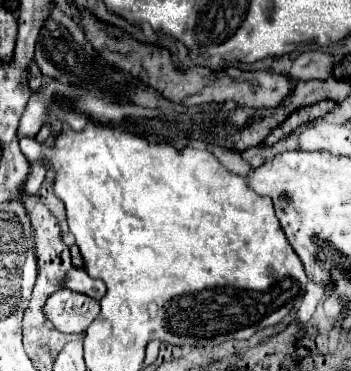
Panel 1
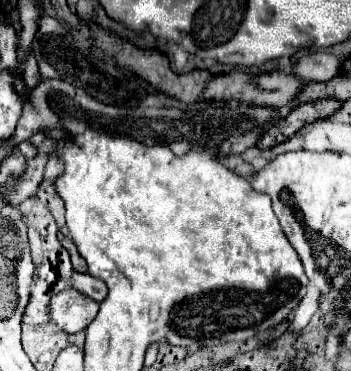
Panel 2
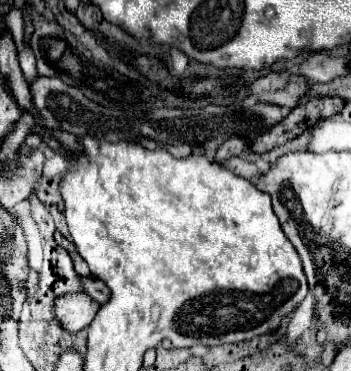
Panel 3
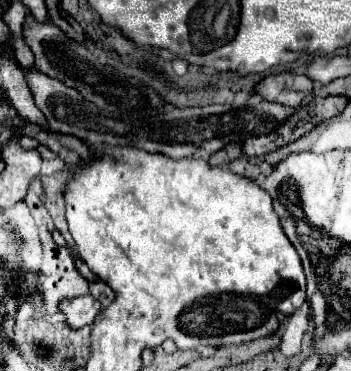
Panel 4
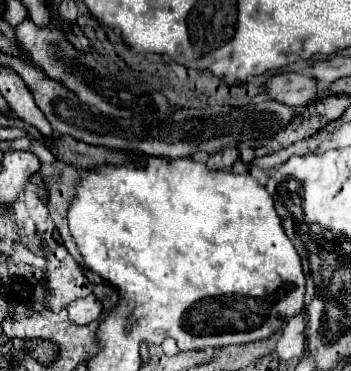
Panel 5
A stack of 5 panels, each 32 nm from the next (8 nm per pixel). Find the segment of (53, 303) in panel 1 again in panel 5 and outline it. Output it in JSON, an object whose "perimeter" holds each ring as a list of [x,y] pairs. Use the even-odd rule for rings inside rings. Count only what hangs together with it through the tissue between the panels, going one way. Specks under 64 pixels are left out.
{"perimeter":[[[90,294],[90,296],[74,300],[72,304],[66,306],[66,310],[68,310],[68,318],[72,324],[84,326],[84,324],[90,324],[100,318],[102,304],[100,304],[100,300],[96,300],[96,296]]]}

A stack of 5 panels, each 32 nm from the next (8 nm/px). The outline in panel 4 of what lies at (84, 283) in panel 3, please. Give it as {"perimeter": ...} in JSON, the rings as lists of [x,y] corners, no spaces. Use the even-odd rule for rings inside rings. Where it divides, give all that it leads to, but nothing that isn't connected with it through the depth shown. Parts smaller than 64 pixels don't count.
{"perimeter":[[[88,282],[88,286],[90,286],[90,294],[102,304],[102,306],[108,306],[110,302],[112,302],[112,290],[108,288],[108,284],[104,284],[104,282]]]}

